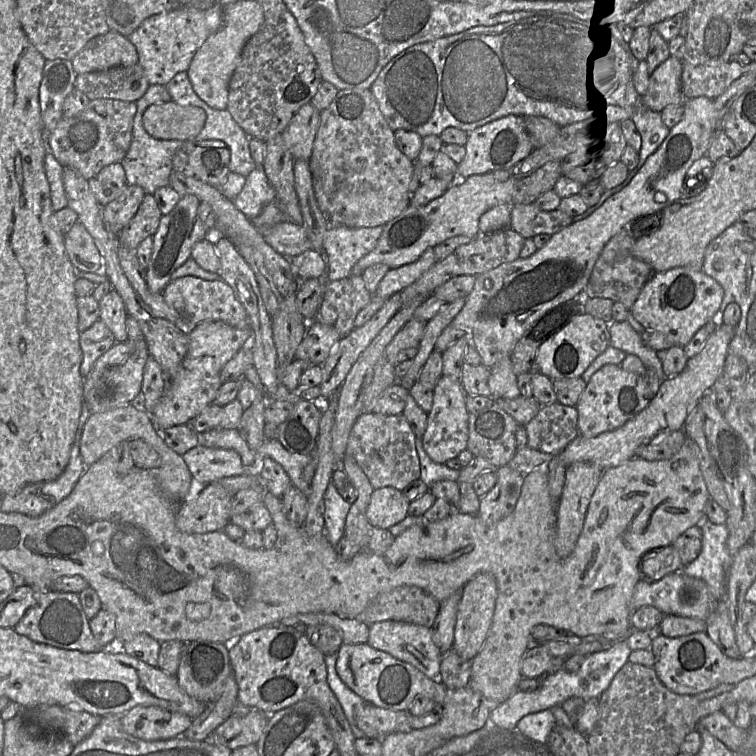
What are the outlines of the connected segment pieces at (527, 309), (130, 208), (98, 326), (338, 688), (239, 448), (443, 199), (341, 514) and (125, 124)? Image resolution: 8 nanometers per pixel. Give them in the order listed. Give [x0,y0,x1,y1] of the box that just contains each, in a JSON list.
[[450,97,719,399],[103,185,145,235],[79,319,116,378],[325,653,366,738],[198,428,256,467],[351,170,517,275],[324,482,351,547],[47,99,137,180]]

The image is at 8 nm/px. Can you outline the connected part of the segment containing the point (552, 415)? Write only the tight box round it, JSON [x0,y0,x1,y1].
[524,403,578,456]

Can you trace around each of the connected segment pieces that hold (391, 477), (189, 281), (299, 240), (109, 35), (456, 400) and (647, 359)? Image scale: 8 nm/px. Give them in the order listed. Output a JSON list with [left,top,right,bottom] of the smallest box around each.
[[345,412,421,491],[162,276,248,332],[261,220,312,264],[71,30,138,74],[421,375,469,464],[609,321,666,381]]

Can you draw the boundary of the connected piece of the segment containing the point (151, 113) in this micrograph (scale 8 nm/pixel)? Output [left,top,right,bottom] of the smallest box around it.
[142,101,206,141]

